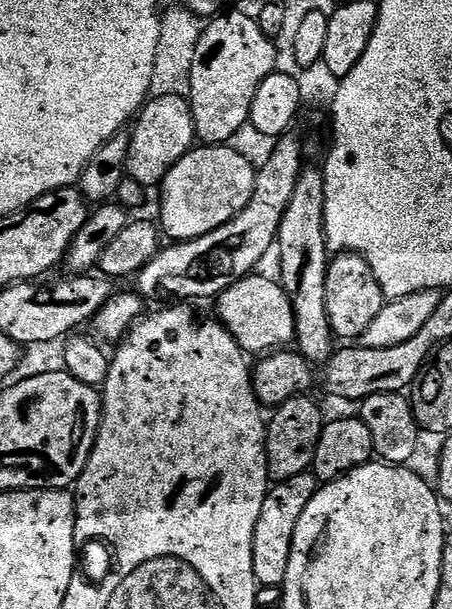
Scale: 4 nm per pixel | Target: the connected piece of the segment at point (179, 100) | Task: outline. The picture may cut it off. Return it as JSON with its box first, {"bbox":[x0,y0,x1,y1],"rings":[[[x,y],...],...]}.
{"bbox":[126,96,196,189],"rings":[[[180,96],[154,97],[143,106],[133,120],[132,128],[129,132],[130,148],[128,149],[128,161],[126,162],[126,174],[134,178],[145,189],[157,188],[161,184],[162,178],[195,146],[196,136],[194,134],[194,118],[190,112],[189,98]]]}

